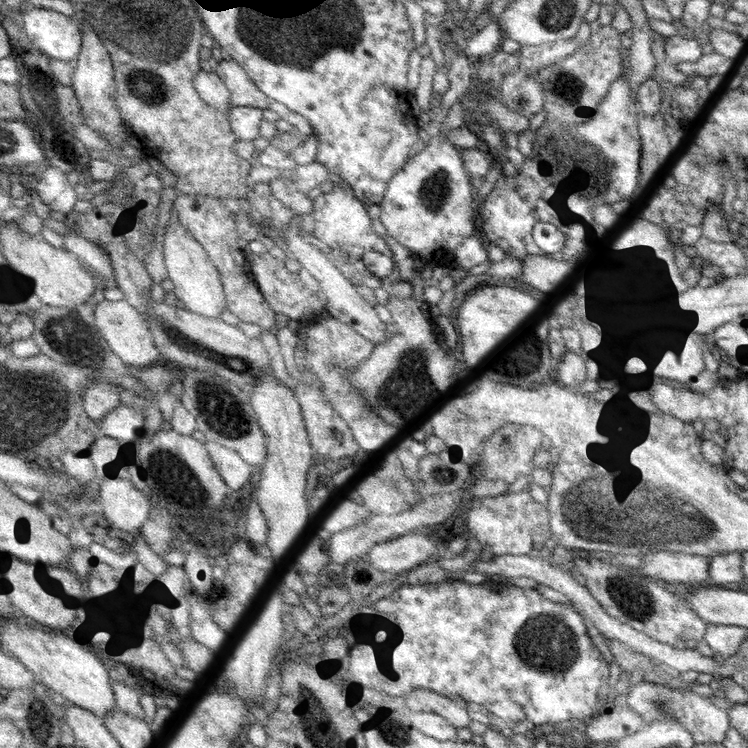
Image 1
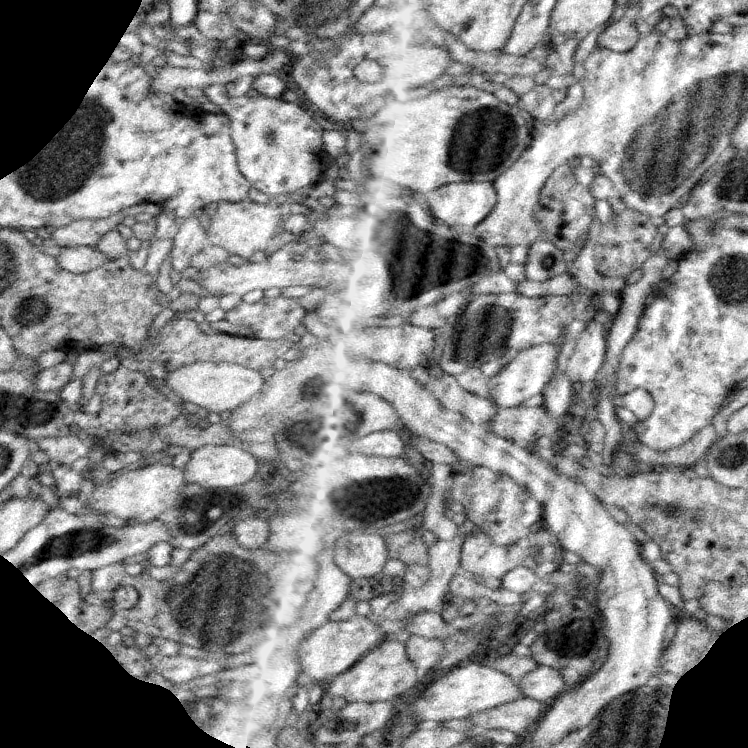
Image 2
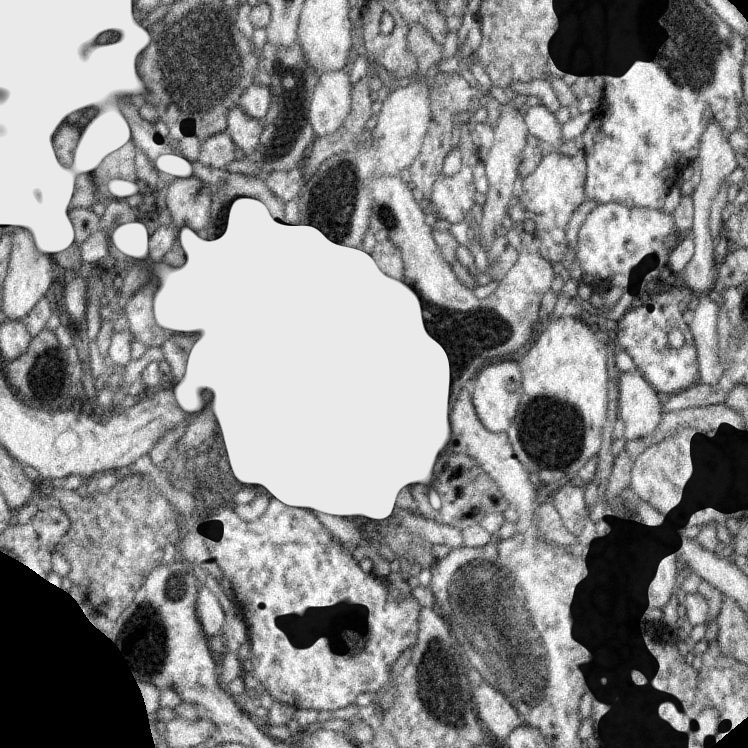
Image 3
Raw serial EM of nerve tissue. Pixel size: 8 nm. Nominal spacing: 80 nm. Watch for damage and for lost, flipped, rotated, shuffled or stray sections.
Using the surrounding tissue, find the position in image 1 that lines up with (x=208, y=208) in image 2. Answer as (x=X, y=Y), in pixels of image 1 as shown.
(x=338, y=178)

